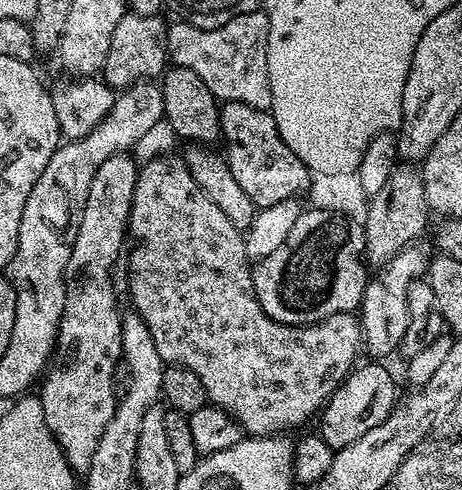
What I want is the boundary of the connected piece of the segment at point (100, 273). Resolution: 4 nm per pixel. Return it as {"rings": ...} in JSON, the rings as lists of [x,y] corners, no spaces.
{"rings":[[[116,152],[99,170],[95,170],[95,178],[91,178],[91,186],[87,190],[87,206],[83,206],[83,214],[79,218],[79,234],[75,234],[75,246],[71,246],[71,258],[67,258],[65,271],[65,309],[59,322],[57,343],[53,349],[51,363],[40,381],[39,399],[43,406],[43,418],[47,418],[47,426],[51,434],[59,442],[63,454],[74,473],[84,474],[91,466],[91,458],[95,458],[95,446],[99,446],[99,438],[103,438],[103,430],[107,430],[107,422],[117,409],[119,388],[113,385],[113,375],[117,372],[117,364],[122,363],[121,354],[121,317],[122,309],[117,309],[119,293],[115,287],[113,263],[117,255],[122,255],[127,244],[129,215],[131,202],[135,194],[135,182],[139,164],[132,155]]]}

